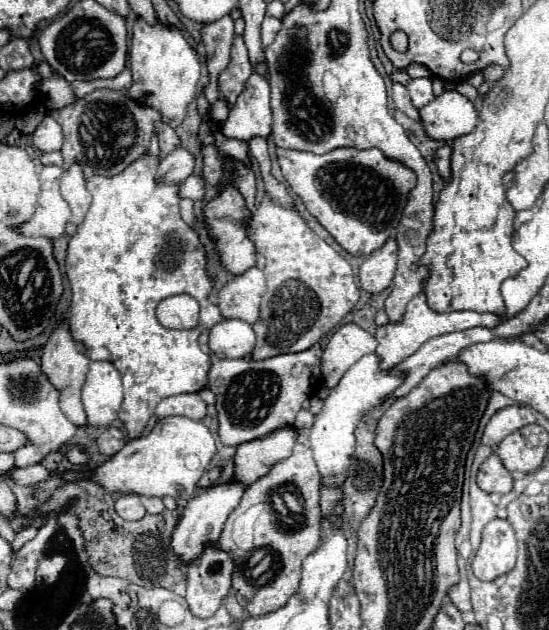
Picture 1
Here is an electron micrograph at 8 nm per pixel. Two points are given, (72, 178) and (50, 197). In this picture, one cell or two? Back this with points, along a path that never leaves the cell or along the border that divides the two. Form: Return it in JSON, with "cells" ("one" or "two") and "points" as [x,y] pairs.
{"cells":"two","points":[[64,170],[60,180],[60,192],[63,199],[69,204],[72,215],[71,220],[66,226],[66,234]]}

